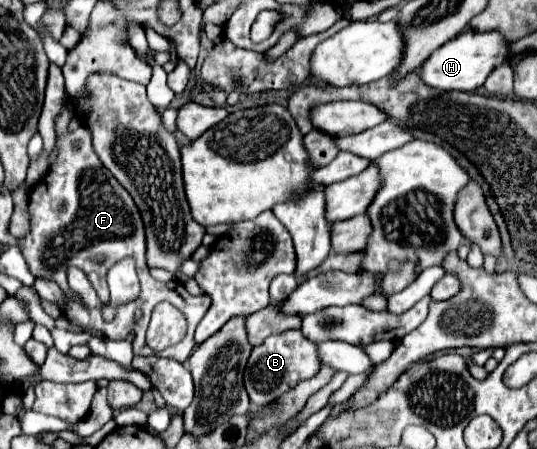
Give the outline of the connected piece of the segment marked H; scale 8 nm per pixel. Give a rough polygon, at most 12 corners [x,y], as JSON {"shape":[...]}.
{"shape":[[466,31],[438,47],[422,81],[476,91],[512,57],[496,31]]}

